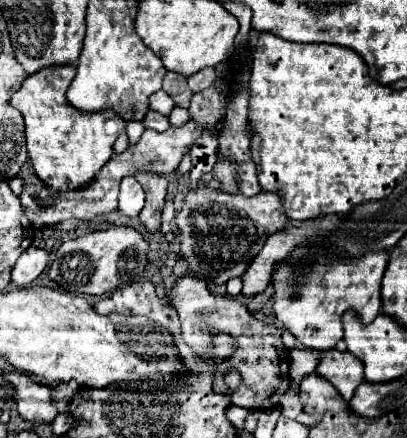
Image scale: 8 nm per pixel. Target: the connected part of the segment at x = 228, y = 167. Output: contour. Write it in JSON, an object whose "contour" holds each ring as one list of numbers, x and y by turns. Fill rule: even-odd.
{"contour":[[219,157,213,173,215,173,213,177,221,181,221,191,239,193,239,189,237,189,237,179,235,179,235,175,237,175,237,163]]}

